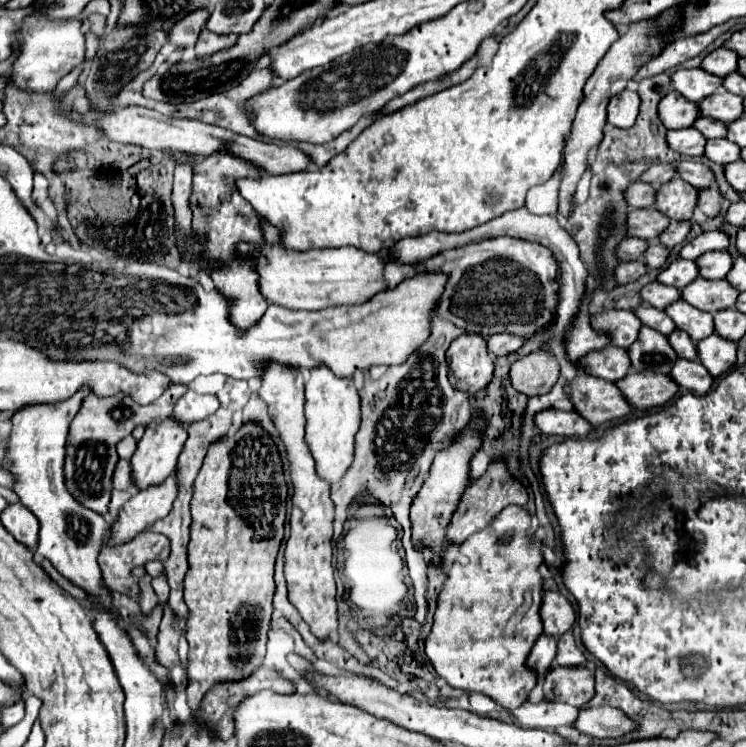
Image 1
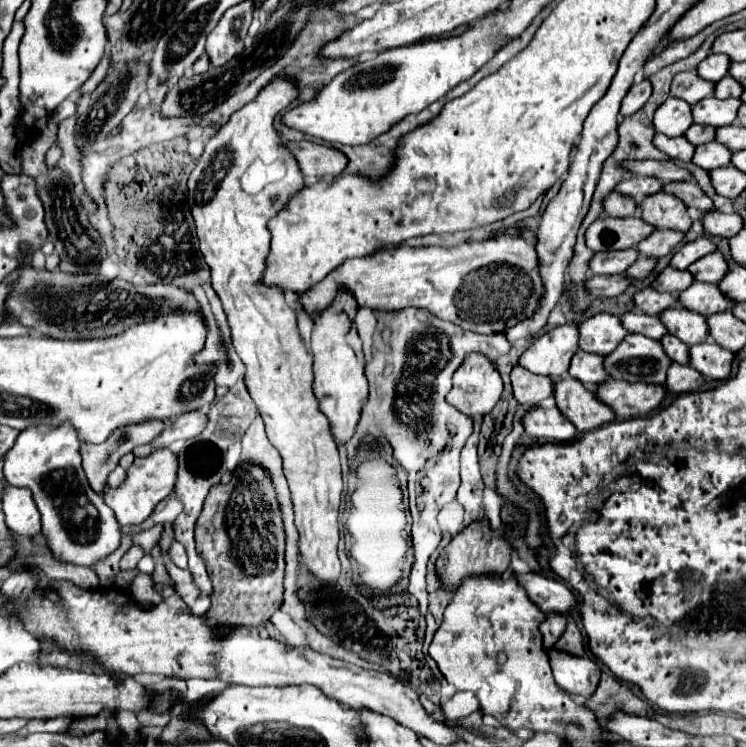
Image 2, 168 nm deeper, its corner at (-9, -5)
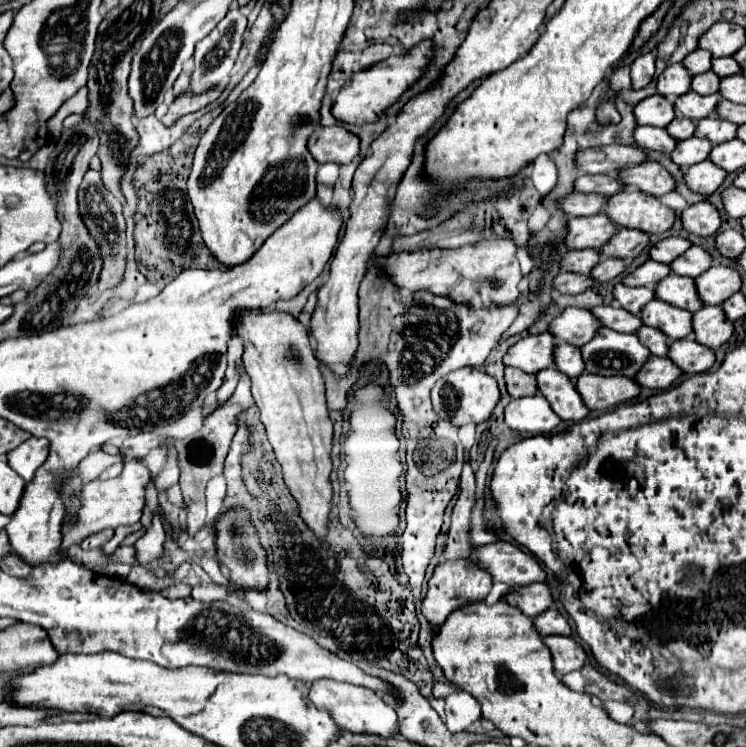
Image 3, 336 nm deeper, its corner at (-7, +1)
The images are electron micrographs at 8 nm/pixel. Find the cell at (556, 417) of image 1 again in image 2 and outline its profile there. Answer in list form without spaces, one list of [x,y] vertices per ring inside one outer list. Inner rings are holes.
[[[537,407],[529,411],[523,417],[523,425],[527,435],[547,441],[571,441],[577,435],[575,425],[569,423],[557,407]]]

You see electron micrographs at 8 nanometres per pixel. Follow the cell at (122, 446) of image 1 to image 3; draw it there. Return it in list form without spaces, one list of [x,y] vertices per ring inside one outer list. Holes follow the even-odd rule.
[[[95,449],[95,451],[91,451],[91,453],[77,465],[77,475],[79,475],[79,479],[81,479],[83,483],[89,483],[89,481],[97,479],[109,465],[121,463],[121,461],[123,461],[123,459],[117,457],[117,455],[107,455],[107,453],[103,453],[103,451]]]

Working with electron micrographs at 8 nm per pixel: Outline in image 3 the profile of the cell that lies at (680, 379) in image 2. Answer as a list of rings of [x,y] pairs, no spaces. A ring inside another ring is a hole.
[[[651,355],[649,361],[645,361],[645,365],[641,367],[641,373],[637,373],[635,383],[647,389],[669,389],[679,377],[681,377],[681,369],[677,365],[673,365],[673,361],[669,361],[669,357],[655,357]]]

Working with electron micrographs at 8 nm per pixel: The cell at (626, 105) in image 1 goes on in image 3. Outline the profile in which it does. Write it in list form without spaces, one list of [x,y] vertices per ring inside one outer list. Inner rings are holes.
[[[649,51],[649,53],[639,55],[631,63],[631,81],[633,81],[633,87],[635,89],[645,87],[653,79],[653,73],[655,73],[655,53]]]

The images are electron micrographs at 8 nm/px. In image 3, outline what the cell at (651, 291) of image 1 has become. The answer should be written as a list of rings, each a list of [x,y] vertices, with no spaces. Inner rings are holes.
[[[617,283],[613,287],[613,297],[625,311],[639,315],[643,305],[647,305],[651,299],[655,299],[655,293],[653,293],[653,287],[625,287],[625,285]]]

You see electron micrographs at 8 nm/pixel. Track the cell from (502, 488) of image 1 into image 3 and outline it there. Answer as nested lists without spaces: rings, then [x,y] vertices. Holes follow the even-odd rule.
[[[459,559],[459,561],[445,561],[441,565],[437,565],[433,577],[429,579],[429,591],[427,597],[423,599],[421,605],[421,613],[427,617],[433,635],[439,633],[439,627],[445,623],[445,619],[461,609],[467,603],[477,603],[483,601],[487,597],[487,593],[491,591],[491,575],[485,573],[473,559]]]

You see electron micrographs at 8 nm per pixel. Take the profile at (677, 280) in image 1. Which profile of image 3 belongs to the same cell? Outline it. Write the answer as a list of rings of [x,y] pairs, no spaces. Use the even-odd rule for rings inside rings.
[[[645,261],[643,265],[639,265],[635,271],[631,271],[629,275],[625,275],[621,279],[623,285],[629,285],[629,287],[653,287],[657,281],[661,281],[663,277],[667,277],[671,271],[669,271],[669,265],[663,265],[663,263],[657,263],[657,261]]]

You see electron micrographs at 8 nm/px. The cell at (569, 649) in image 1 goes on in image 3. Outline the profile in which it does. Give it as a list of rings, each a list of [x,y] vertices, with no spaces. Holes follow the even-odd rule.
[[[547,609],[545,613],[537,615],[531,619],[535,631],[543,637],[543,635],[571,635],[571,627],[567,623],[567,619],[555,609]]]

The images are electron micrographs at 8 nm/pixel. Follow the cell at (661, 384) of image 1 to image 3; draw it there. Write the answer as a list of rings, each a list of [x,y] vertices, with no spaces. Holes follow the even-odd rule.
[[[581,373],[575,383],[583,403],[591,411],[603,411],[617,407],[635,399],[641,387],[627,377],[601,377],[591,373]]]

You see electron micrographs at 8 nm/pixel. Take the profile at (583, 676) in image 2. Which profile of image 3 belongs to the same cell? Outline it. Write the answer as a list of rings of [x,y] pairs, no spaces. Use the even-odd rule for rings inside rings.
[[[549,635],[543,637],[543,643],[551,651],[553,667],[557,673],[565,675],[571,671],[579,671],[585,665],[585,651],[579,643],[575,643],[571,637],[565,635]]]

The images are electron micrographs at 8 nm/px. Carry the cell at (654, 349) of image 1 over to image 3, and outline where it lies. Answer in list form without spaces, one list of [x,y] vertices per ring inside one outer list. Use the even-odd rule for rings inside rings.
[[[601,327],[593,341],[581,347],[587,373],[633,377],[649,357],[649,349],[641,345],[637,335],[617,333]]]

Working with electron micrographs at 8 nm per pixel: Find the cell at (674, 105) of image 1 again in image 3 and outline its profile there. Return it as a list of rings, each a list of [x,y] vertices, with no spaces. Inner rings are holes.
[[[659,93],[645,97],[639,101],[633,109],[637,125],[647,125],[647,123],[659,123],[659,127],[667,127],[675,119],[675,111],[669,99],[661,97]]]

